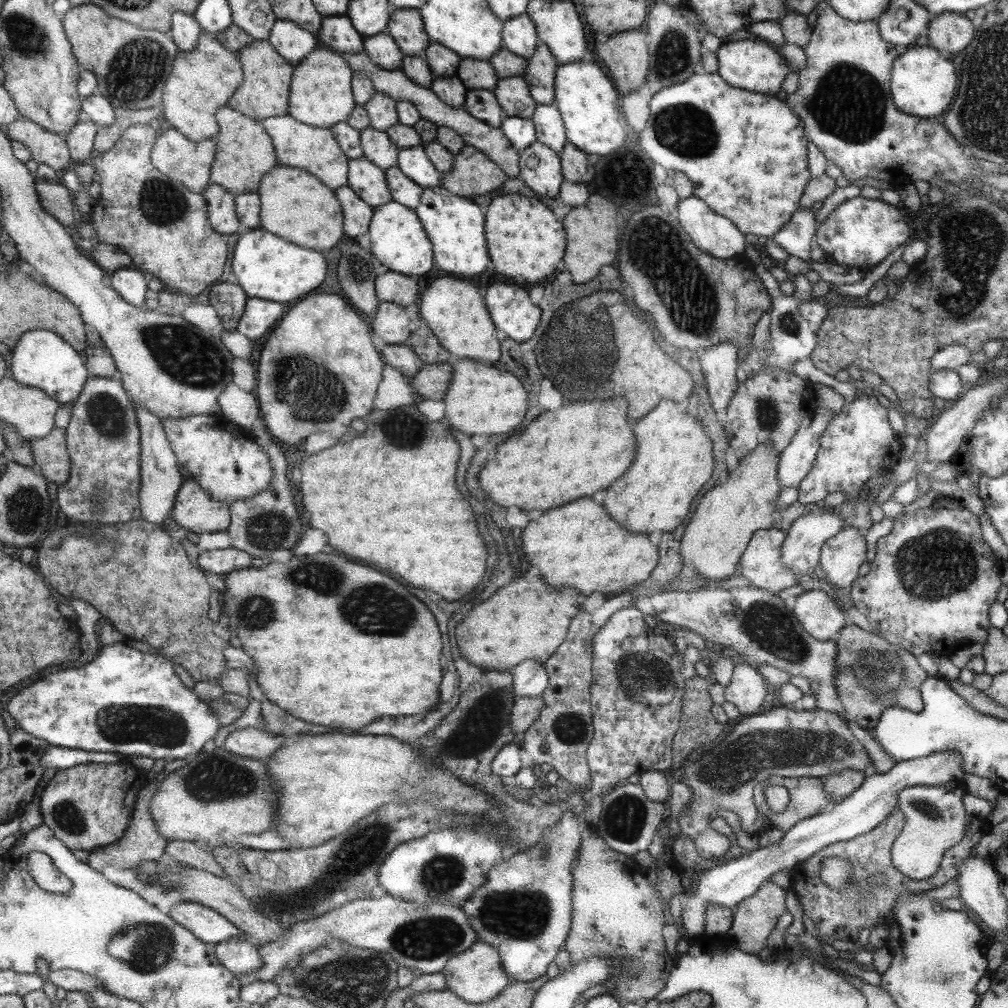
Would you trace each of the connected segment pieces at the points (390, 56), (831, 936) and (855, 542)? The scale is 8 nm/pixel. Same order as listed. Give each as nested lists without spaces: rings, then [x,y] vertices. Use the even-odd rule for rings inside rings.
[[[386,32],[371,37],[364,37],[364,50],[370,59],[383,70],[400,70],[402,52]]]
[[[895,807],[882,824],[878,824],[867,834],[824,846],[789,871],[789,889],[798,896],[802,912],[813,922],[819,935],[827,936],[830,943],[833,941],[858,943],[858,934],[861,929],[871,930],[872,926],[885,925],[885,918],[892,914],[892,905],[898,896],[905,895],[907,892],[915,893],[939,888],[950,880],[954,880],[957,876],[956,866],[973,853],[981,837],[991,827],[985,819],[970,817],[965,823],[961,840],[944,852],[935,874],[923,880],[911,880],[895,870],[890,861],[891,844],[901,832],[903,825],[903,813]],[[832,856],[842,858],[852,864],[850,878],[841,890],[829,888],[819,876],[822,860]]]
[[[847,524],[844,530],[825,542],[820,552],[820,565],[837,589],[847,590],[859,576],[864,554],[864,537],[859,535],[857,528]]]

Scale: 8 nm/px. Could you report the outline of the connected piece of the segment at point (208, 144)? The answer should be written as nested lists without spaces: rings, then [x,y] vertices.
[[[167,129],[156,138],[152,148],[151,161],[161,174],[180,182],[187,190],[203,196],[203,191],[211,182],[212,162],[216,156],[216,143],[210,139],[193,142],[186,139],[180,131]]]

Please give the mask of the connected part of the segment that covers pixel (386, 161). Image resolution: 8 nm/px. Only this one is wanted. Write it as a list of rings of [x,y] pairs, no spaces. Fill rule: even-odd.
[[[370,126],[360,131],[363,157],[376,164],[381,170],[396,166],[399,148],[388,138],[385,131],[373,130]]]

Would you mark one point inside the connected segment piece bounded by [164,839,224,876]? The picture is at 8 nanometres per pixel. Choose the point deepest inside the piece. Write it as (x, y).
(194, 855)

